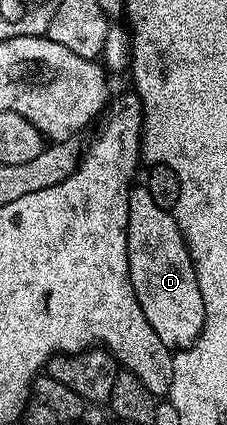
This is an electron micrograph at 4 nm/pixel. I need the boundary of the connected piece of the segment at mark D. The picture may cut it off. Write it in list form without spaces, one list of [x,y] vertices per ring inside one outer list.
[[[144,184],[133,185],[128,201],[128,267],[138,304],[142,304],[142,312],[150,320],[150,328],[158,332],[158,340],[173,352],[190,349],[204,327],[204,305],[196,268],[175,213],[154,204],[154,196],[150,196]]]

